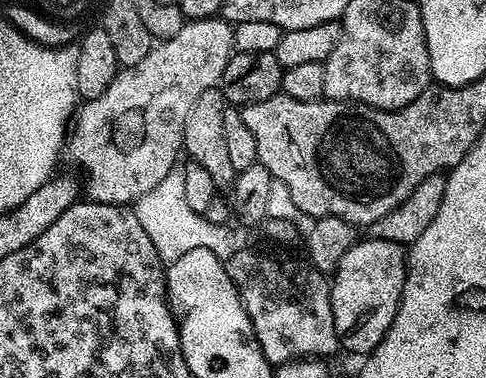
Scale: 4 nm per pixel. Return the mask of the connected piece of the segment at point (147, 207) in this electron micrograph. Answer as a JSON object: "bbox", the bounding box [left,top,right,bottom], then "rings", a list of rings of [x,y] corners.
{"bbox":[132,171,223,263],"rings":[[[175,171],[160,179],[152,191],[133,202],[132,208],[136,219],[140,219],[140,227],[148,231],[148,239],[152,239],[152,247],[156,247],[163,263],[180,259],[180,255],[188,255],[188,251],[197,249],[207,249],[216,254],[223,252],[223,226],[210,223],[205,215],[188,207],[188,202],[184,200],[184,179],[181,172]]]}

